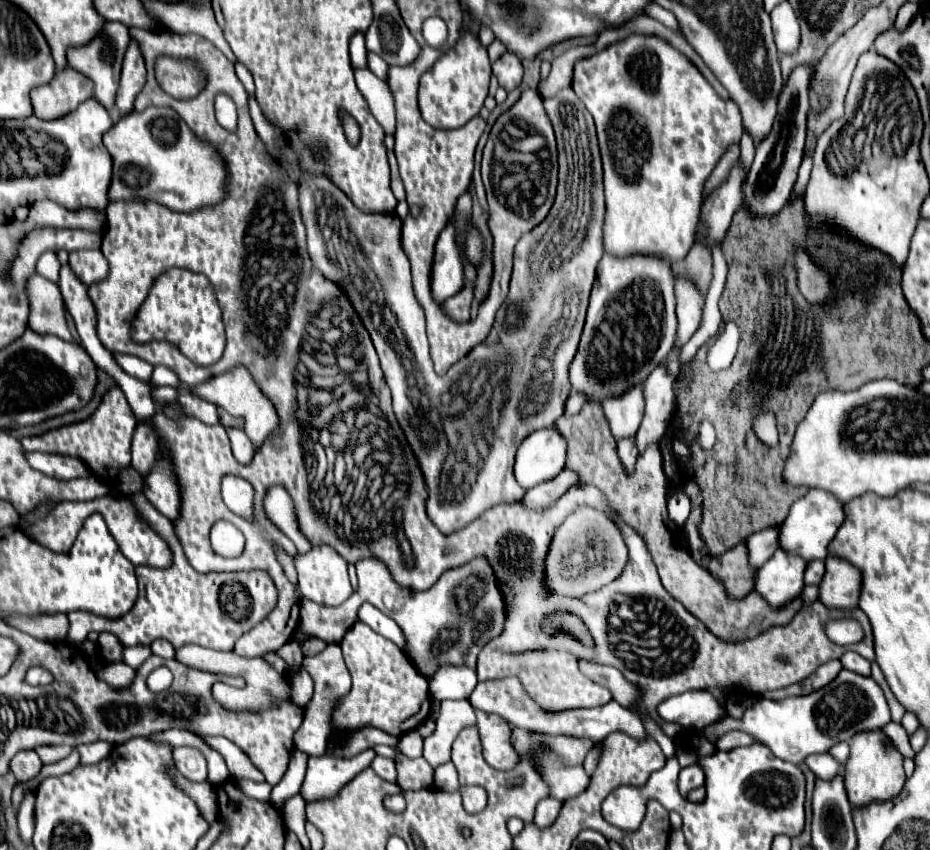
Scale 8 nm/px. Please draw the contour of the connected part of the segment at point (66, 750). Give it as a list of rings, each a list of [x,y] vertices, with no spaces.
[[[41,745],[35,751],[41,757],[43,765],[49,765],[49,763],[57,763],[59,759],[67,757],[71,753],[71,747],[69,745]]]

